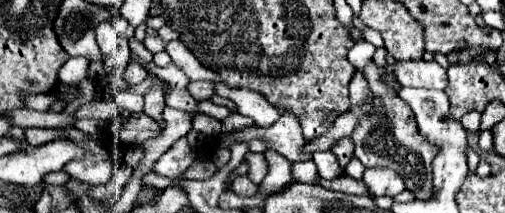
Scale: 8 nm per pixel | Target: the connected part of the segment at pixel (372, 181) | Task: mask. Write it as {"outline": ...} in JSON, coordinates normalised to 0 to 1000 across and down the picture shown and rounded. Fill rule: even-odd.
{"outline":[[[727,789],[719,817],[723,864],[739,920],[786,920],[802,892],[794,826],[770,789]]]}

